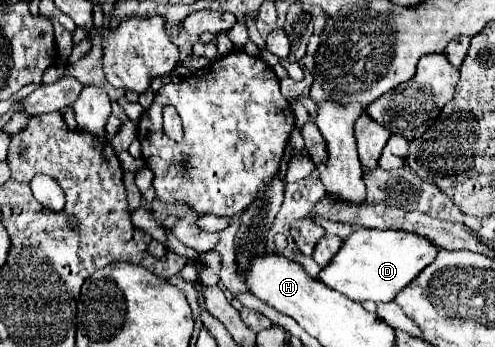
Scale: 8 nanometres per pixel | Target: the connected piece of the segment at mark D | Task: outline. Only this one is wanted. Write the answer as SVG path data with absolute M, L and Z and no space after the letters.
M356 229L348 239L344 239L338 255L334 255L328 263L328 267L324 267L318 273L318 281L322 281L326 287L330 289L338 289L340 293L344 293L346 297L354 299L354 301L392 301L396 297L398 291L402 291L428 263L434 261L436 257L436 247L420 237L420 235L410 235L408 231L380 231L380 229Z

